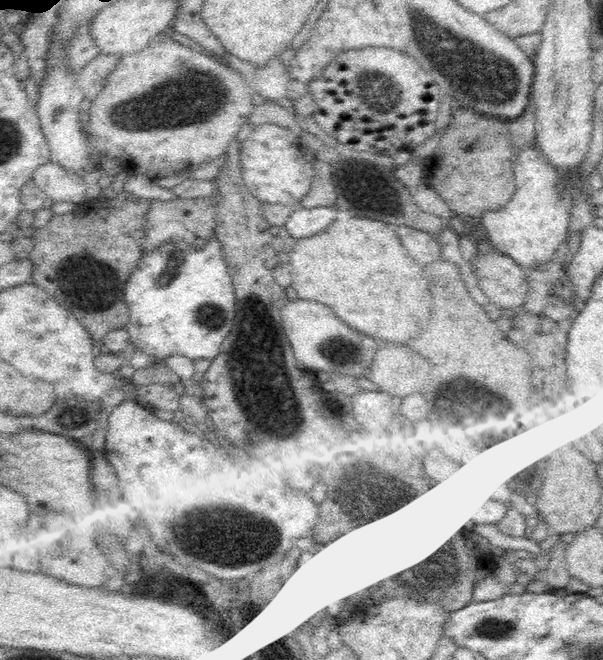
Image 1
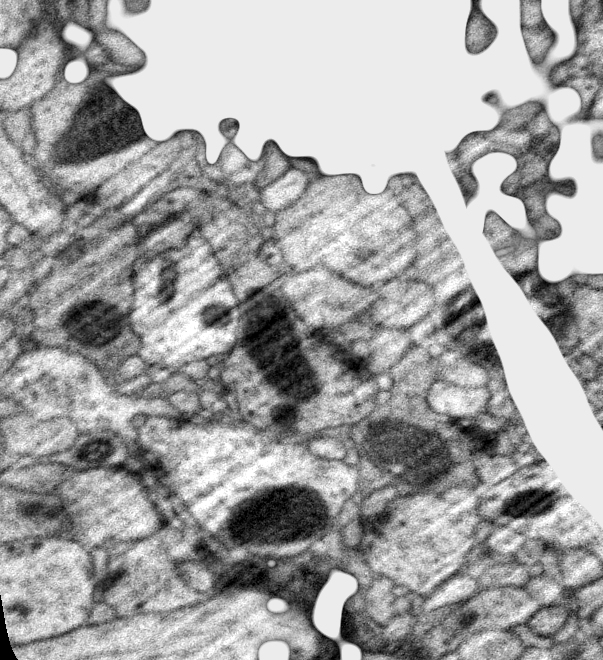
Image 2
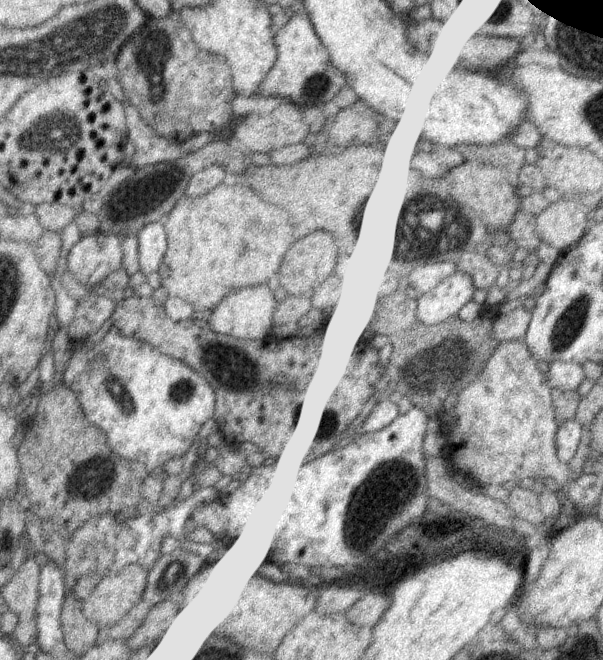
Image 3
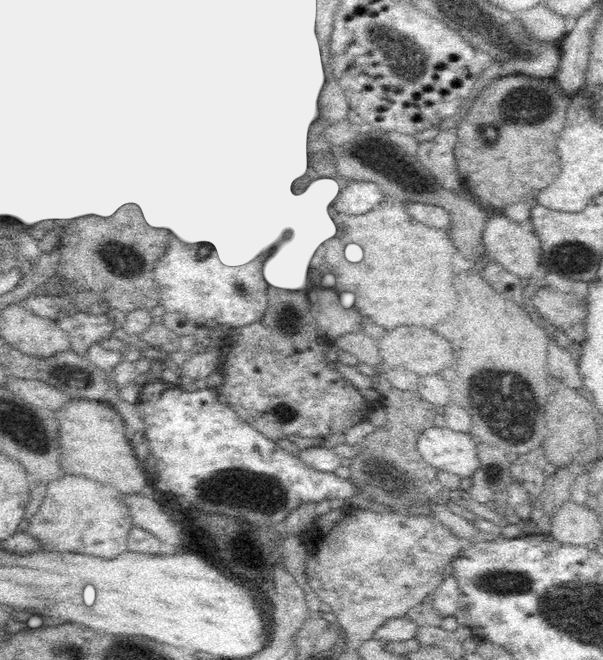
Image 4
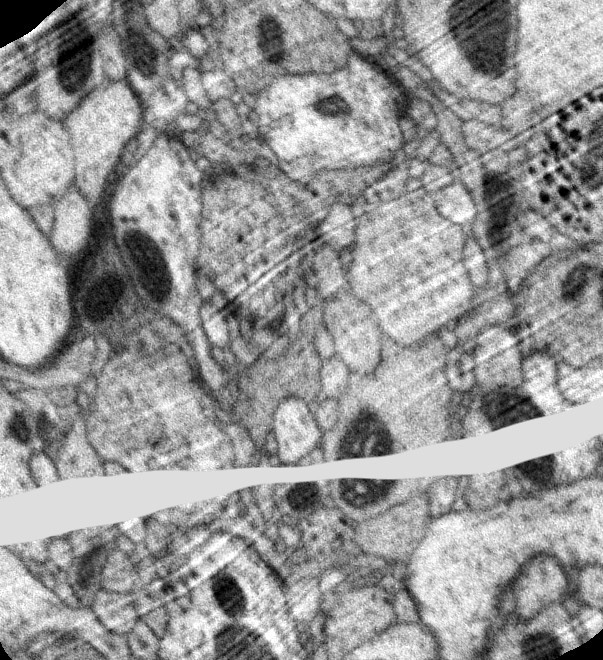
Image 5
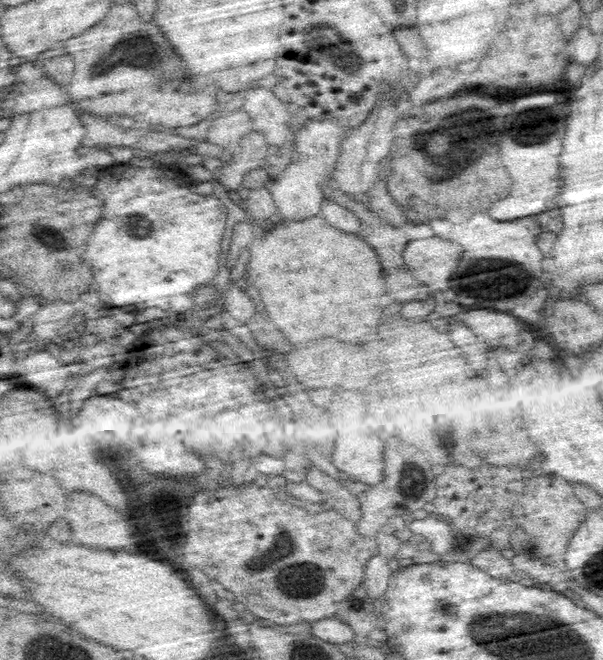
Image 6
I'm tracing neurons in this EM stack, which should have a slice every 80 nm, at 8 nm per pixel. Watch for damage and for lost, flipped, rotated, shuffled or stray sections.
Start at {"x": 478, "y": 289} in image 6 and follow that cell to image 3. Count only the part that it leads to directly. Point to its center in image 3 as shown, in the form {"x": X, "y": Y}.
{"x": 303, "y": 75}

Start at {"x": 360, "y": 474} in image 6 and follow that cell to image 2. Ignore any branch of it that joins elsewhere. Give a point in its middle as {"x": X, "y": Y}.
{"x": 446, "y": 398}

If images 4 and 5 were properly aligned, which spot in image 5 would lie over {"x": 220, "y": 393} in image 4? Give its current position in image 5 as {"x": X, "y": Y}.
{"x": 211, "y": 187}

